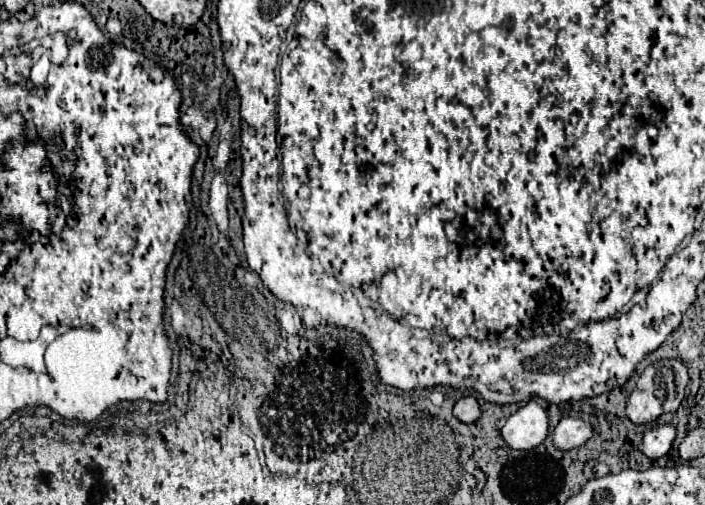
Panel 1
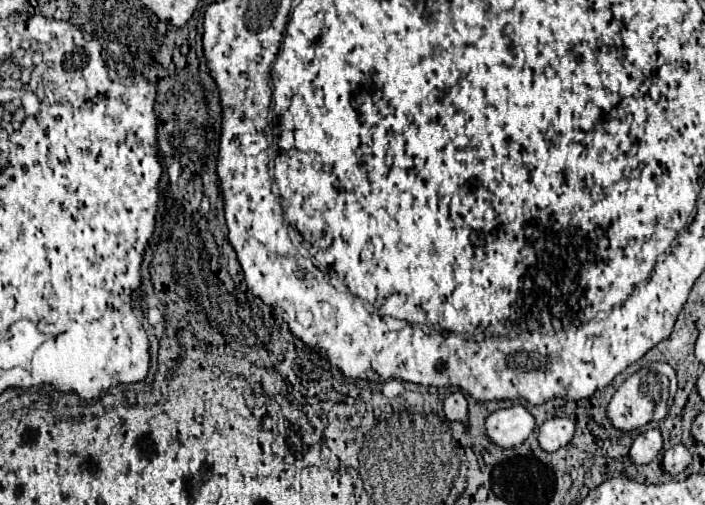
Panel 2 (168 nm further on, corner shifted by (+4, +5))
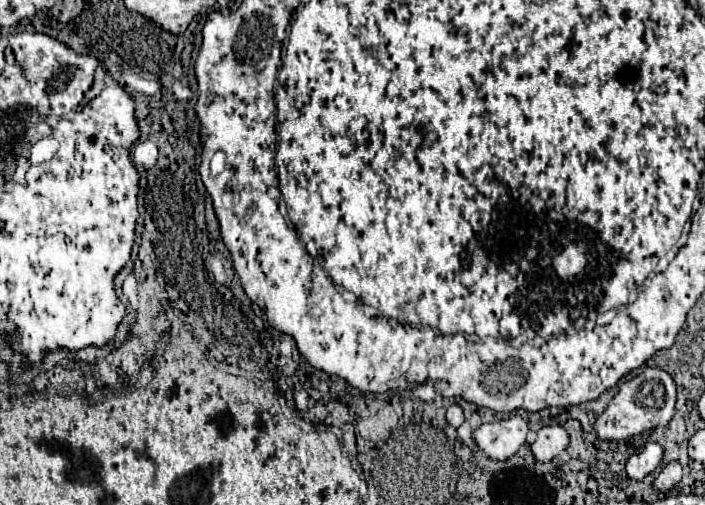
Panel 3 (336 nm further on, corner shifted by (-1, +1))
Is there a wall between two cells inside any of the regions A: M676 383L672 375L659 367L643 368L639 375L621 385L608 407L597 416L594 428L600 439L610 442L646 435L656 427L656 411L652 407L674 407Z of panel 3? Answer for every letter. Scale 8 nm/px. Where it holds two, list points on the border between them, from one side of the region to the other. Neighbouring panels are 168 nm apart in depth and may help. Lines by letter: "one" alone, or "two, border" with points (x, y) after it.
A: one

